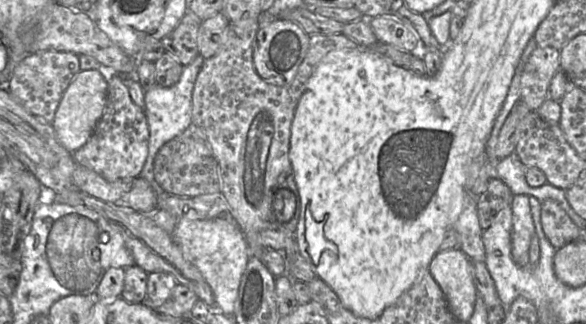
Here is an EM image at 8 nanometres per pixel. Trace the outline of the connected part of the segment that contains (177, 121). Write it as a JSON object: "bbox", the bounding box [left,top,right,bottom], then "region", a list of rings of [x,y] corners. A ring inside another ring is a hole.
{"bbox":[144,55,204,172],"region":[[[198,55],[192,62],[190,62],[188,65],[185,65],[184,68],[183,68],[183,71],[182,71],[182,74],[180,76],[180,79],[179,81],[174,84],[173,86],[171,87],[163,87],[163,86],[160,86],[160,85],[155,85],[153,86],[150,90],[148,90],[146,93],[145,93],[145,106],[144,106],[144,112],[145,112],[145,115],[146,115],[146,118],[147,118],[147,123],[148,123],[148,127],[149,127],[149,143],[148,143],[148,155],[147,155],[147,158],[146,159],[153,159],[152,161],[152,172],[153,172],[153,165],[154,165],[154,159],[155,159],[155,156],[158,152],[158,150],[168,141],[172,140],[173,138],[175,138],[176,136],[180,135],[181,133],[183,133],[191,124],[192,124],[192,92],[193,92],[193,89],[194,89],[194,85],[195,85],[195,82],[196,82],[196,78],[198,76],[198,73],[203,65],[203,62],[204,62],[204,58],[201,56],[201,55]]]}

